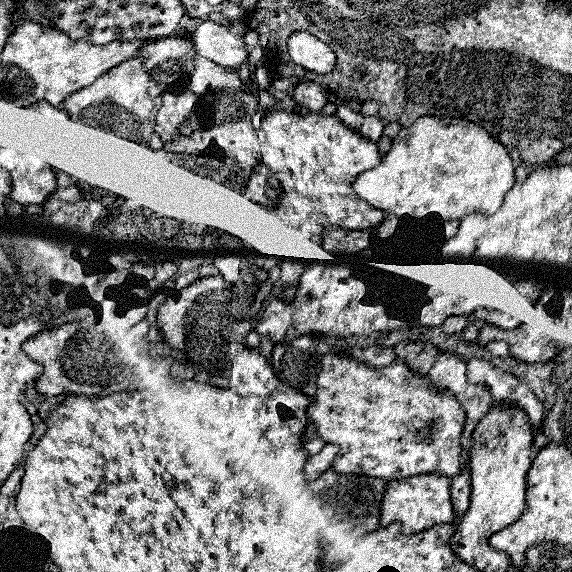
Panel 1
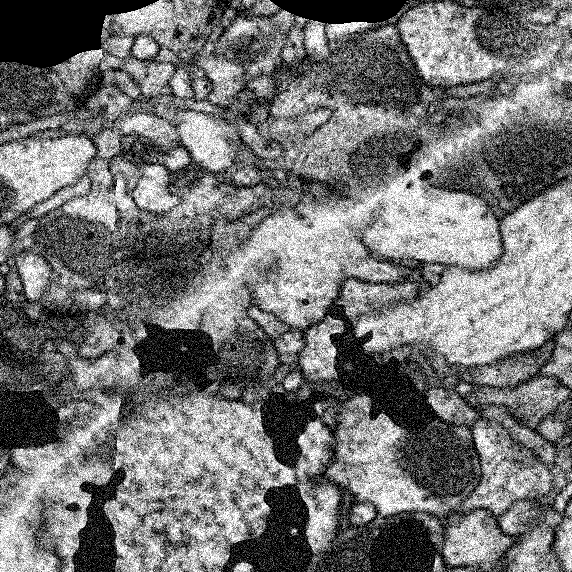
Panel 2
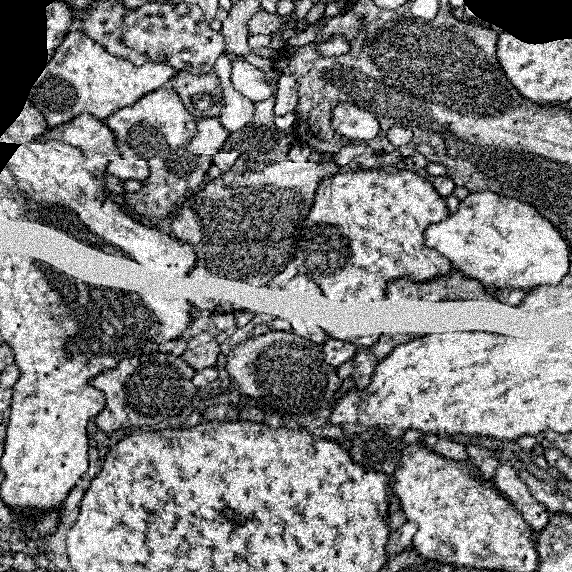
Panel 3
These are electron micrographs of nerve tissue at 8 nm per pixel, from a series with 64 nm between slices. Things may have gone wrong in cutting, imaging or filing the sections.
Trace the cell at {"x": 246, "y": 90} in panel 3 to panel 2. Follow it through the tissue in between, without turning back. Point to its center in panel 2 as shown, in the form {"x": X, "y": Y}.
{"x": 213, "y": 141}

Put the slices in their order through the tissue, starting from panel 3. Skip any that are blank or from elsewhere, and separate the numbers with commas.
3, 1, 2

